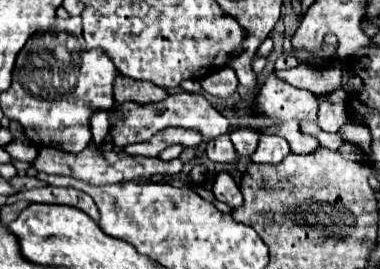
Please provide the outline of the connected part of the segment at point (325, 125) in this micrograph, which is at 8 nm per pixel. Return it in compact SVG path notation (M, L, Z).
M323 102L319 105L317 123L322 131L338 133L340 125L344 125L348 119L346 107L330 102Z

